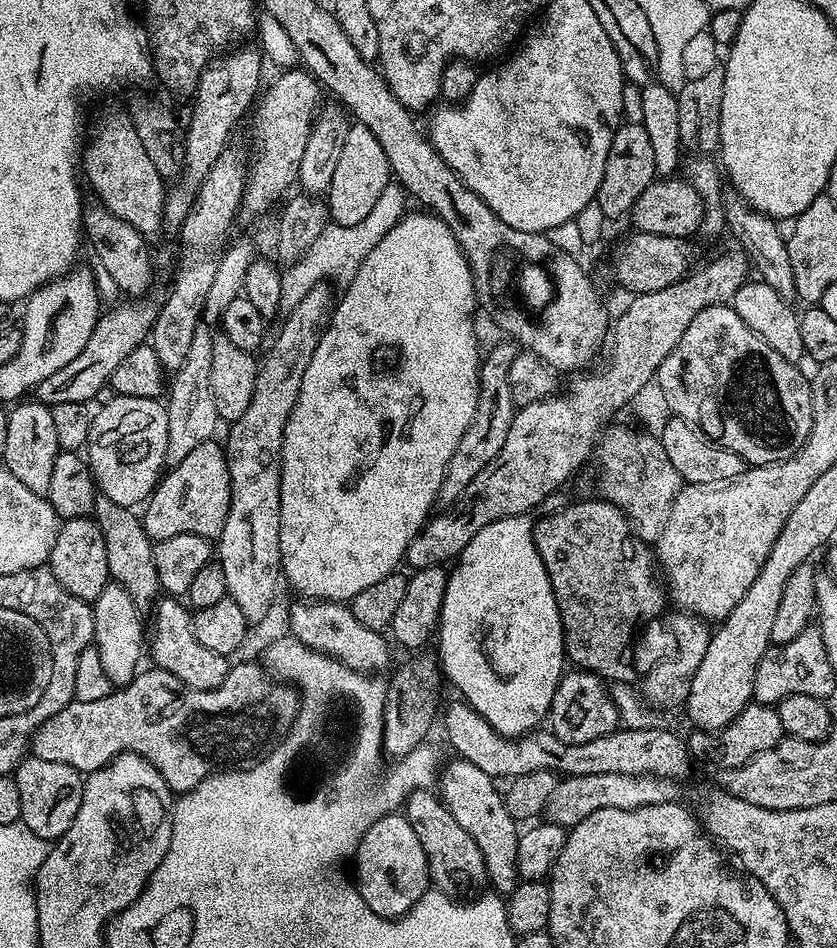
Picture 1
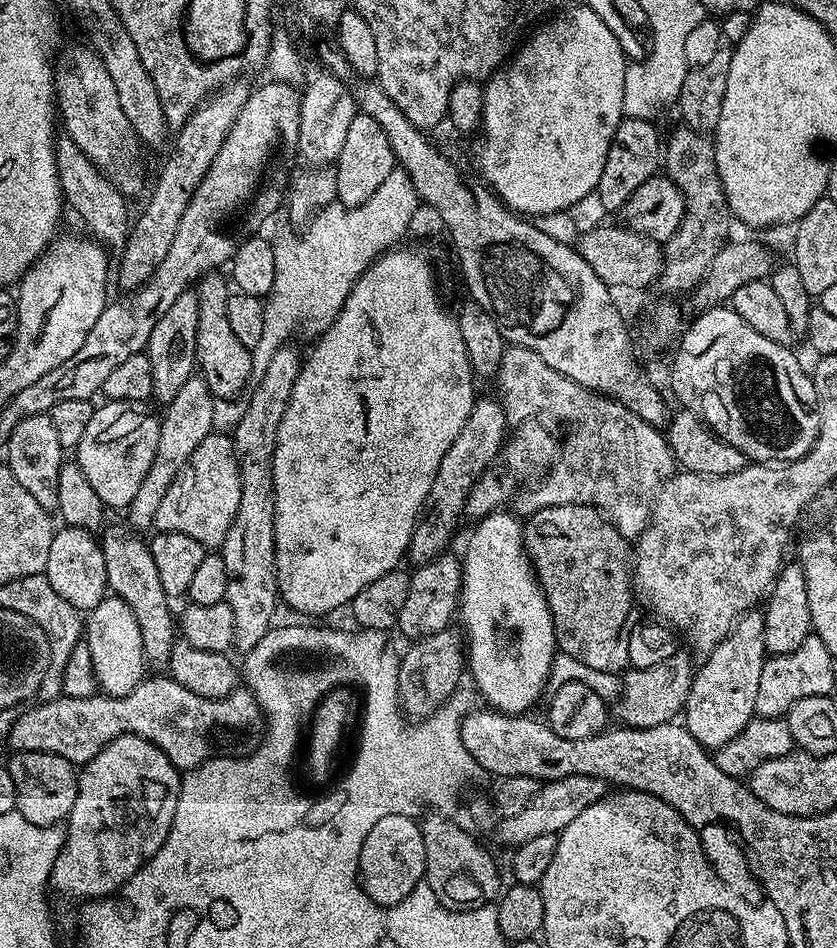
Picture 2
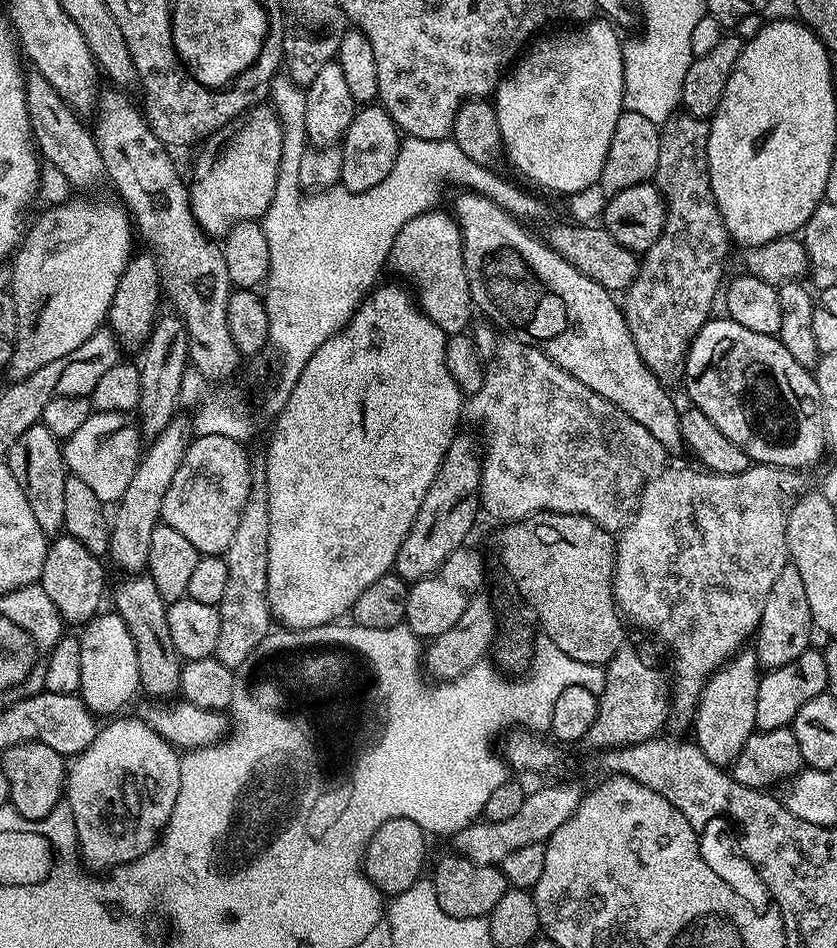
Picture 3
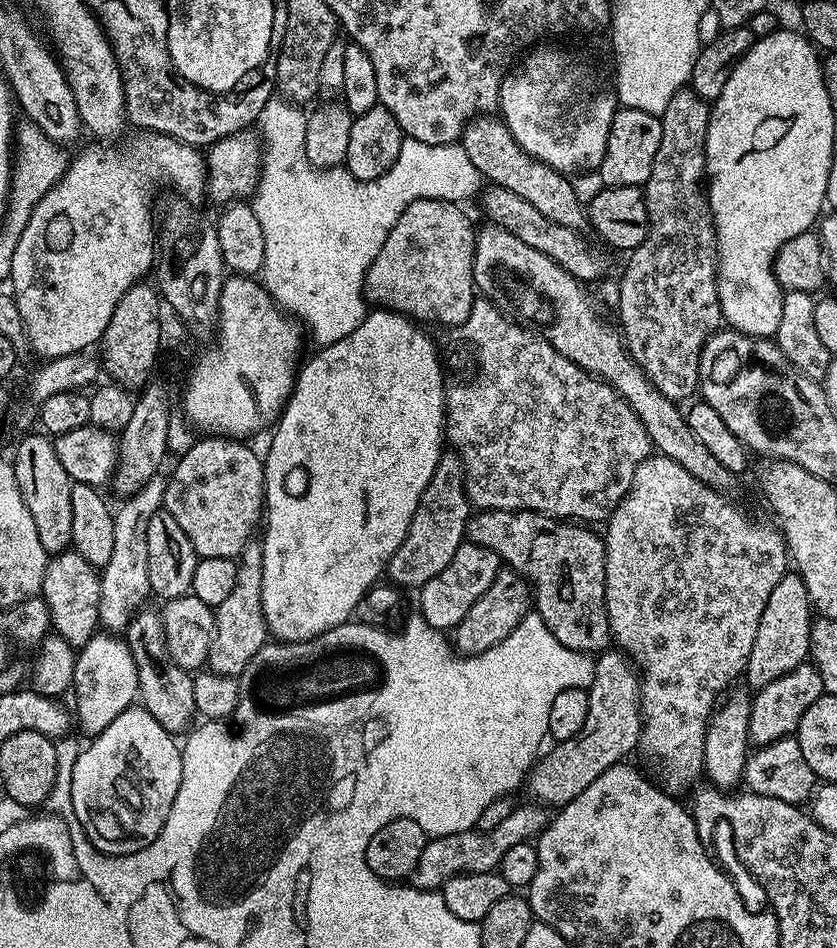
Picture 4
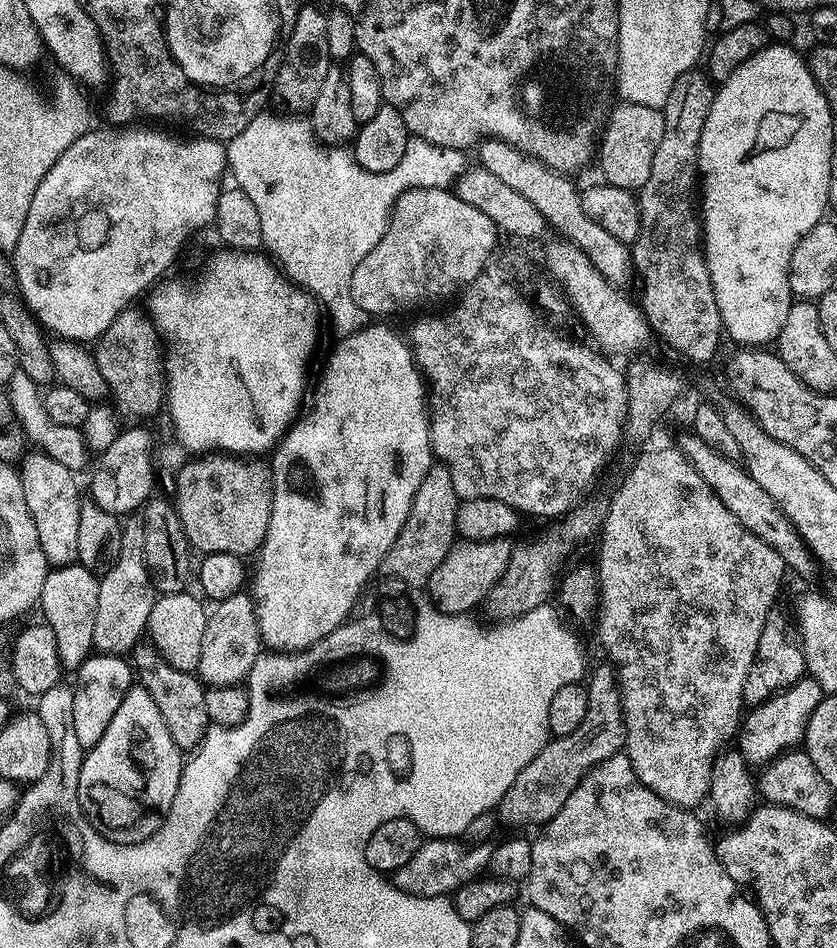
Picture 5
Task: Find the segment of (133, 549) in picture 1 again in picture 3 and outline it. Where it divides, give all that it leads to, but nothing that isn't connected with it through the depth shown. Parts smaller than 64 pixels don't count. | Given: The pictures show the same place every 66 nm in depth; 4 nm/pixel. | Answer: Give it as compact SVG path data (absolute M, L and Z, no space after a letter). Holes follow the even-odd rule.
M128 574L123 577L125 580L120 580L116 584L116 593L111 593L110 600L113 600L114 610L122 618L122 622L126 622L126 626L130 630L130 638L134 638L134 651L138 654L138 678L143 695L148 695L148 698L172 698L180 691L180 655L174 650L174 642L170 638L170 622L166 622L166 614L168 613L168 604L162 598L162 594L158 594L158 590L154 586L154 578L150 578L147 574Z

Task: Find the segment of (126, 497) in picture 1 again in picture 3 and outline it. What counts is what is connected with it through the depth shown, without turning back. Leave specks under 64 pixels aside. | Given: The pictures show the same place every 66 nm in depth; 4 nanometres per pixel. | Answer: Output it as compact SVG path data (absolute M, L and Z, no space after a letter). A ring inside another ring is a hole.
M93 411L92 416L86 418L85 424L75 434L70 434L70 438L62 444L65 469L71 475L82 478L82 482L86 482L86 486L90 486L90 490L94 490L94 494L98 494L98 498L106 506L115 505L120 501L122 494L126 494L126 488L130 486L130 478L134 478L134 474L140 468L142 432L137 421L132 419L133 417L126 412Z

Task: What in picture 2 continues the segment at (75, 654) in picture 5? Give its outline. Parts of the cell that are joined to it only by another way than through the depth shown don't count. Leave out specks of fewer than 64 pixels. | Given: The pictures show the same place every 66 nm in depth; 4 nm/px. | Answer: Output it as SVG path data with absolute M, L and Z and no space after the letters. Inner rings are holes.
M60 526L53 531L50 558L46 558L43 575L47 576L50 586L54 586L54 594L66 598L70 606L80 609L84 614L91 612L104 596L109 595L106 558L100 549L100 540L81 528Z

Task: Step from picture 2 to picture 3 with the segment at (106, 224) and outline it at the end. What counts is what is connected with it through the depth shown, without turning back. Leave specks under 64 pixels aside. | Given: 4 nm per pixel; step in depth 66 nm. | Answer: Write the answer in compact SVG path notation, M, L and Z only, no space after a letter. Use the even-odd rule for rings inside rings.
M39 74L29 75L24 89L32 134L43 159L51 167L62 170L73 189L92 188L100 179L103 181L106 173L102 154L98 154L95 135L89 129L88 132L84 129L85 121L73 112L72 107L58 94L58 90L54 90L54 86Z

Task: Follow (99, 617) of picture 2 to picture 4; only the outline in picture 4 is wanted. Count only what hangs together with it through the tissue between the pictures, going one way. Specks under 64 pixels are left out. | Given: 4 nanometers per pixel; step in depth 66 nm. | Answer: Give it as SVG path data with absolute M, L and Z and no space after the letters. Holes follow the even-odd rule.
M97 634L90 638L90 642L83 644L76 654L74 678L70 692L71 695L76 695L74 716L78 721L78 728L80 724L81 730L88 738L102 734L102 730L106 730L106 726L110 726L110 722L114 722L114 718L118 718L118 714L133 707L138 700L138 670L134 666L134 654L130 654L127 639L116 634Z

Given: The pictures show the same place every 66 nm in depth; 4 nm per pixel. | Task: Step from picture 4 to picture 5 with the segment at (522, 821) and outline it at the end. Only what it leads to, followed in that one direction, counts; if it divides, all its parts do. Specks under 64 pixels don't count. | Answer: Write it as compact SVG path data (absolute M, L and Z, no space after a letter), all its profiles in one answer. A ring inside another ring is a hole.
M428 838L406 866L391 873L390 880L398 890L418 898L451 897L463 884L477 879L483 868L485 871L491 865L493 849L491 843L471 844L460 838Z

